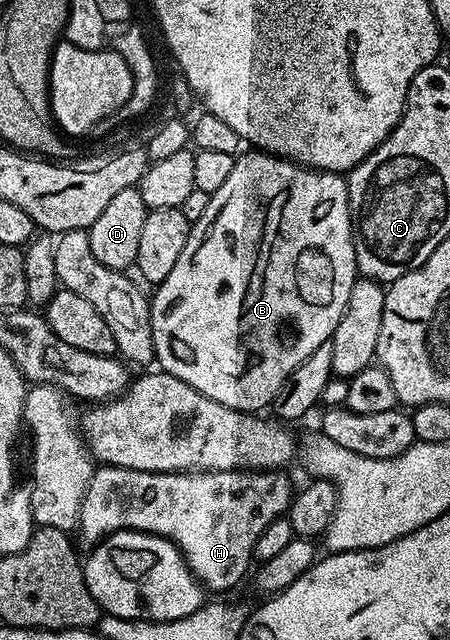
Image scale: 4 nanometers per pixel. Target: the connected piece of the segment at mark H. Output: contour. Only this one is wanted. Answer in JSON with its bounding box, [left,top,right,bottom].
[76,467,292,592]

